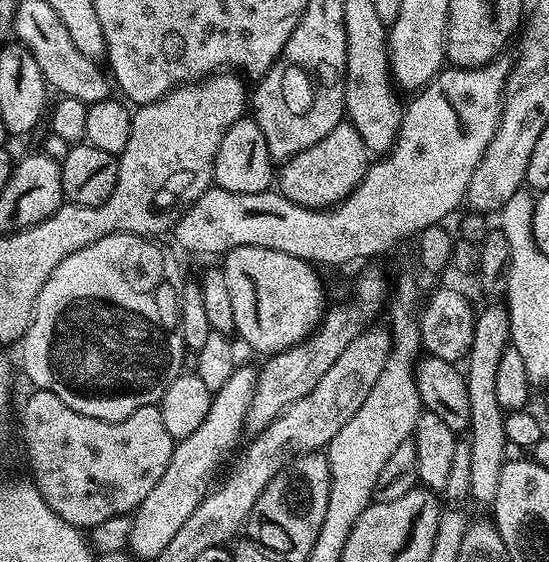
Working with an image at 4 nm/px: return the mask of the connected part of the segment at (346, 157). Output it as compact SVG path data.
M342 121L330 129L318 145L310 145L310 149L302 149L302 153L283 160L281 167L284 168L278 171L278 190L281 195L303 207L327 209L341 203L360 184L369 166L368 147L351 123Z

